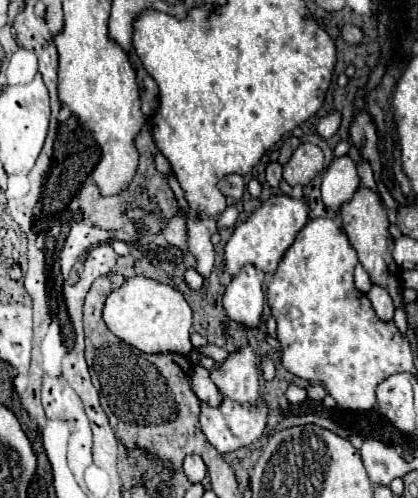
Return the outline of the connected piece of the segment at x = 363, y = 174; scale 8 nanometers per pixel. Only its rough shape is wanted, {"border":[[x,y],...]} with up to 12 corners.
{"border":[[367,160],[357,166],[361,184],[377,192],[377,184],[373,180],[371,166]]}

